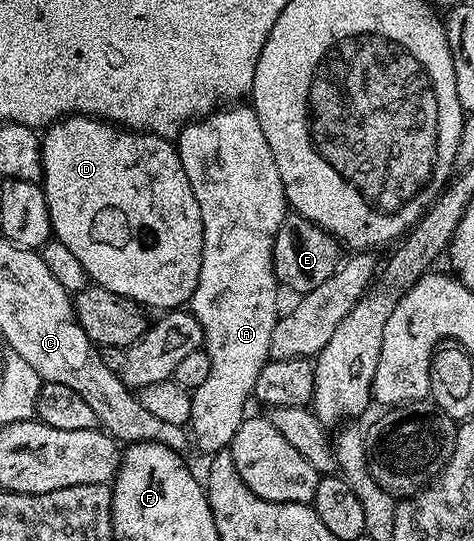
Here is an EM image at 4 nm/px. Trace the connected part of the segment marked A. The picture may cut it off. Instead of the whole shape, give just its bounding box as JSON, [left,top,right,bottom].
[177,104,289,456]

